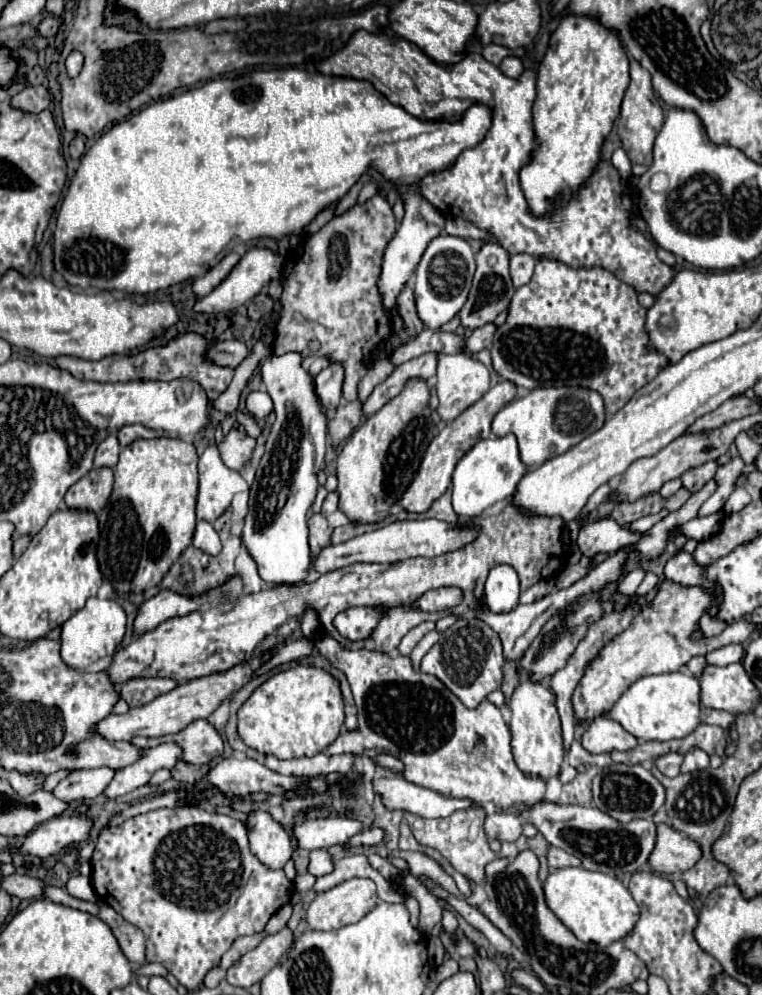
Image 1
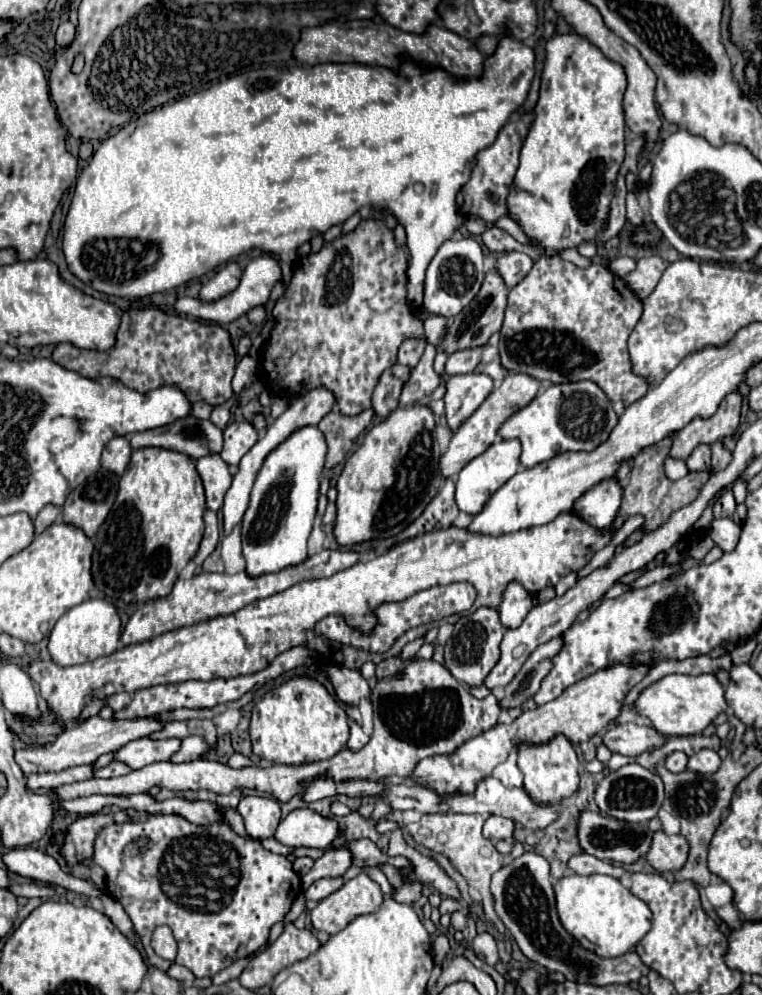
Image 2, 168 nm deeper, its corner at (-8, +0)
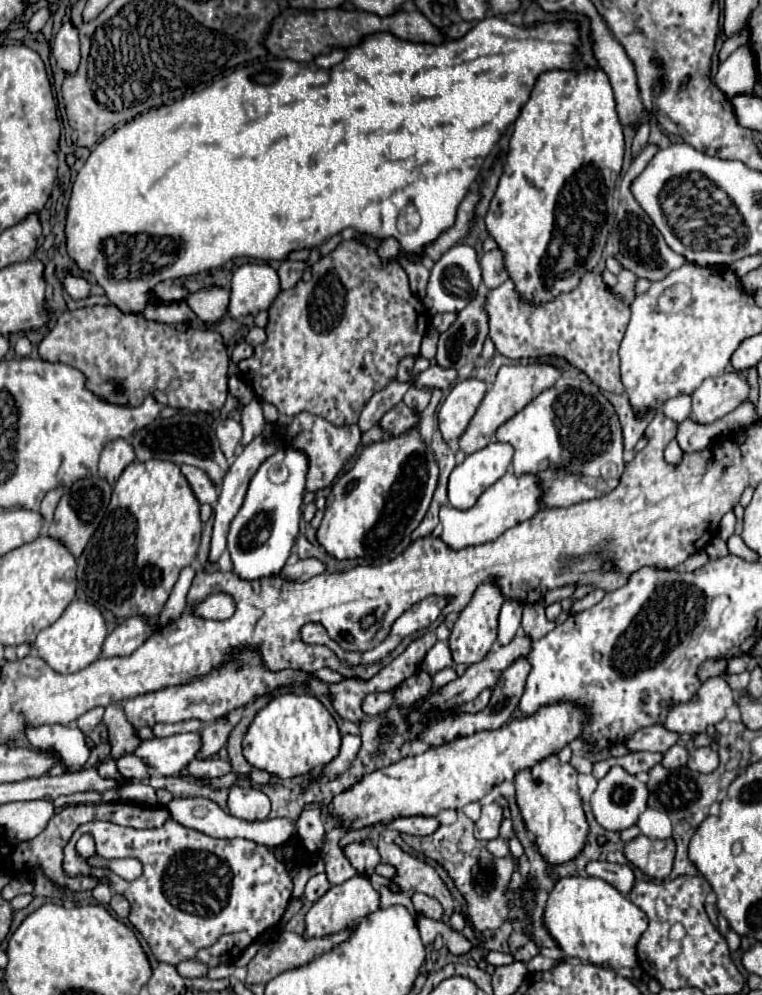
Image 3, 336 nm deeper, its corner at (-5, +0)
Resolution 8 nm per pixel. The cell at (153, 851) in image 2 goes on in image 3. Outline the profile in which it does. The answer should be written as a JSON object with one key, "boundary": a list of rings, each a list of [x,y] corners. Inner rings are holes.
{"boundary":[[[168,819],[158,829],[134,829],[134,827],[122,827],[110,821],[90,821],[84,823],[74,831],[70,841],[64,847],[64,871],[68,877],[80,877],[80,875],[92,875],[102,877],[108,875],[110,887],[114,893],[124,895],[130,901],[130,923],[142,933],[142,937],[148,941],[152,953],[162,963],[178,965],[186,959],[200,959],[208,967],[216,967],[222,963],[234,963],[242,951],[255,939],[272,929],[282,913],[288,907],[288,901],[292,897],[292,879],[286,871],[286,865],[280,863],[264,845],[258,845],[248,839],[216,839],[210,835],[204,835],[200,831],[188,829],[174,819]],[[88,831],[94,835],[96,851],[104,859],[116,859],[116,857],[134,857],[142,863],[144,871],[136,881],[124,881],[110,869],[96,869],[90,867],[84,859],[76,855],[76,841],[80,835]]]}

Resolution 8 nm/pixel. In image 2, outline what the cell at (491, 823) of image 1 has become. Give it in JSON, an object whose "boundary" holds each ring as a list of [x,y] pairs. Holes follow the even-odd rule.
{"boundary":[[[491,815],[487,821],[485,821],[485,827],[483,827],[483,835],[491,841],[501,841],[501,839],[511,839],[513,837],[513,831],[515,831],[515,823],[507,817],[499,817],[499,815]]]}

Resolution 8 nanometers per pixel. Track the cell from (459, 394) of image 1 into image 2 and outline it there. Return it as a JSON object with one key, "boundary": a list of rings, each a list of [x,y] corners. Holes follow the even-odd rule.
{"boundary":[[[485,373],[453,375],[445,381],[445,417],[455,431],[493,391],[493,379]]]}

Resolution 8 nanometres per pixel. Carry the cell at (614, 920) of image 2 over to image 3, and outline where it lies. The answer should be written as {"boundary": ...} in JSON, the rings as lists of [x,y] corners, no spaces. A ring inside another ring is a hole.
{"boundary":[[[564,877],[564,879],[560,879],[548,895],[548,901],[544,907],[544,923],[546,923],[546,929],[550,931],[550,937],[554,939],[554,943],[566,957],[578,957],[578,959],[590,961],[594,965],[608,965],[610,969],[638,967],[636,943],[648,927],[646,915],[628,897],[624,897],[610,883],[596,879],[596,877]]]}

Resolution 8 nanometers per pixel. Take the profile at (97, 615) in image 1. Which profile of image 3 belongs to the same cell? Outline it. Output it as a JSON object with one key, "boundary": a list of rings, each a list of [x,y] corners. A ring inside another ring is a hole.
{"boundary":[[[72,601],[56,623],[52,623],[50,627],[38,633],[32,645],[38,657],[42,657],[56,673],[64,675],[64,673],[76,673],[88,667],[92,661],[96,661],[100,657],[100,649],[106,635],[108,633],[106,633],[106,623],[104,623],[102,613],[86,601]]]}

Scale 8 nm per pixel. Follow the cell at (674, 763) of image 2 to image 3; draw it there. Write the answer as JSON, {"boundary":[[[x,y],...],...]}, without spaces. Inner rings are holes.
{"boundary":[[[674,745],[672,749],[668,749],[662,757],[662,765],[666,769],[674,769],[674,767],[682,767],[686,765],[686,759],[688,759],[688,751],[682,747],[682,745]]]}

